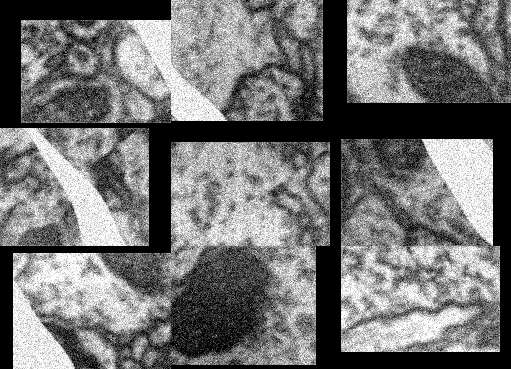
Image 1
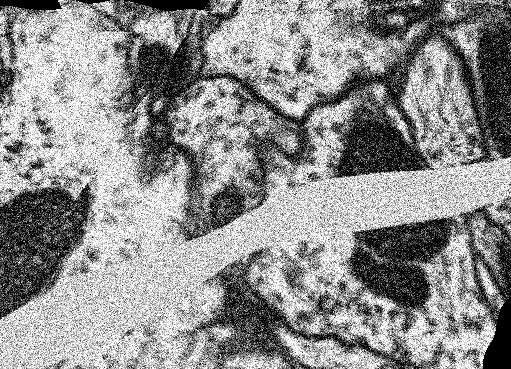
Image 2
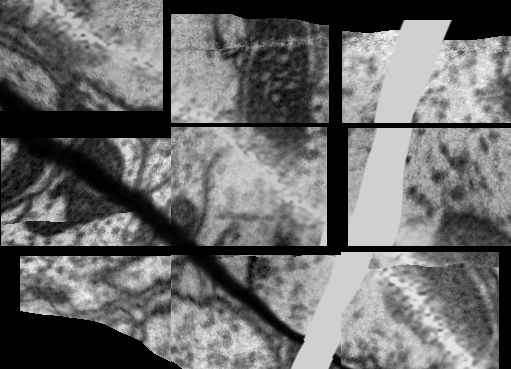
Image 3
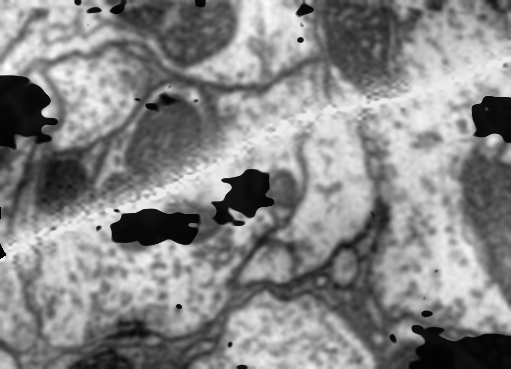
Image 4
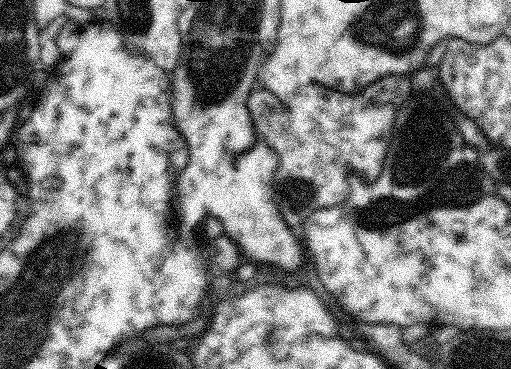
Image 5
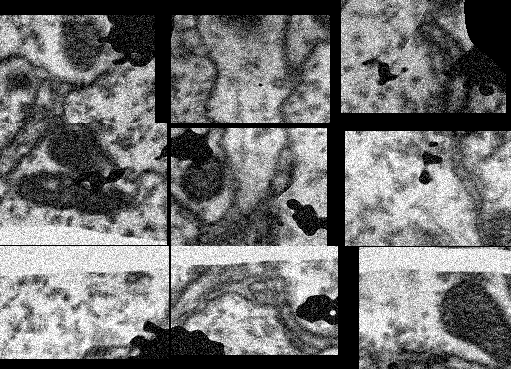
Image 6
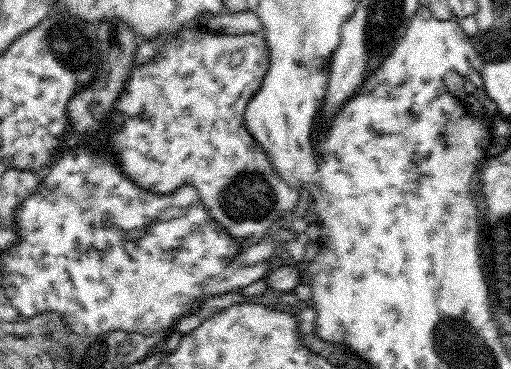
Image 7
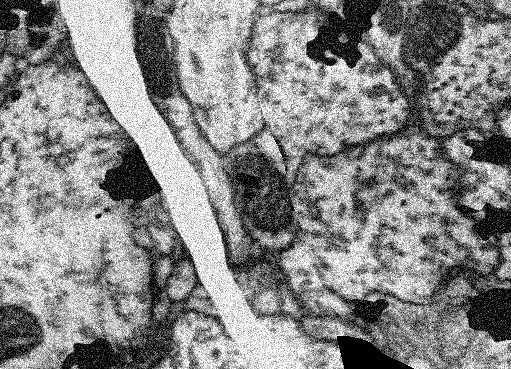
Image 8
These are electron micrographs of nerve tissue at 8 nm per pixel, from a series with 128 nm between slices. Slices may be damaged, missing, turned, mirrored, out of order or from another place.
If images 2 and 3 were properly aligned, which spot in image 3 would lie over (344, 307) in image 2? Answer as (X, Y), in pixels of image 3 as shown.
(109, 229)

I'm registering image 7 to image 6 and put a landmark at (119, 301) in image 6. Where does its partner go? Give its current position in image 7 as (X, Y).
(131, 284)

